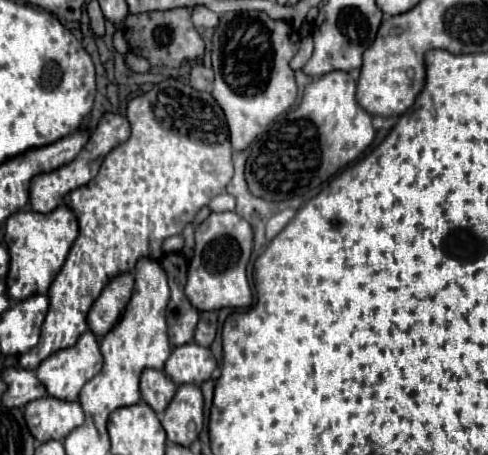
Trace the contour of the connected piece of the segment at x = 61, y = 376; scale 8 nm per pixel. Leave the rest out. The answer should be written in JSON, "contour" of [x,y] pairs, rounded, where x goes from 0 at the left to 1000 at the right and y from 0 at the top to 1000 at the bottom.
{"contour":[[[174,730],[158,747],[154,760],[145,760],[137,769],[121,769],[121,774],[105,778],[100,787],[92,787],[80,800],[76,822],[80,822],[80,835],[88,840],[88,848],[96,853],[96,862],[109,875],[154,884],[162,875],[162,862],[174,848],[174,840],[182,840],[191,826],[199,826],[203,813],[207,813],[207,804],[211,804],[211,782],[203,774],[203,752],[199,752],[199,743],[186,730]]]}

